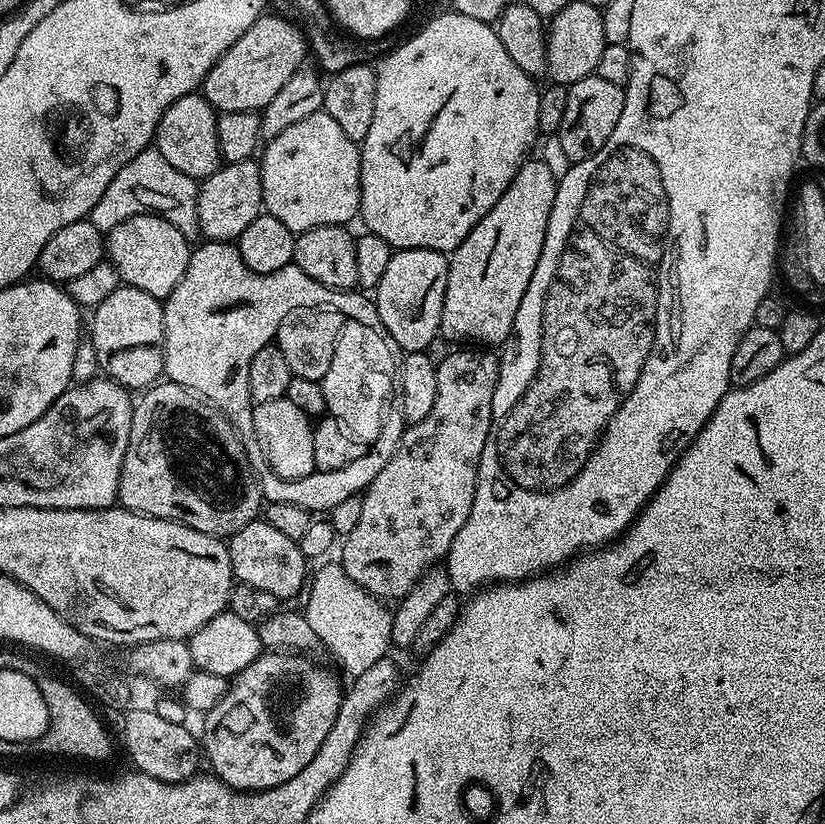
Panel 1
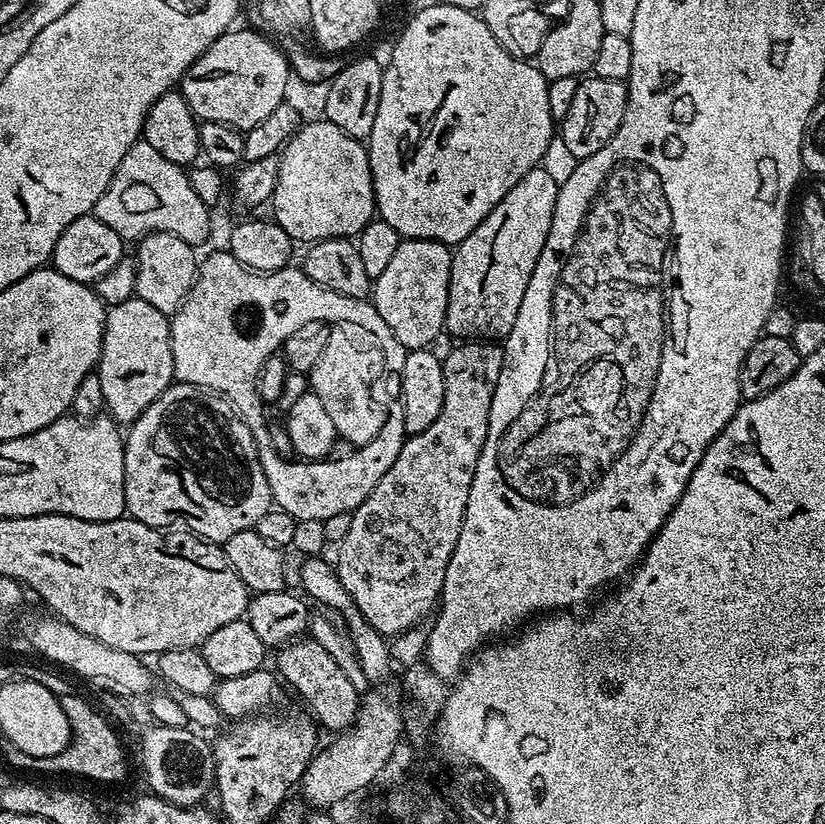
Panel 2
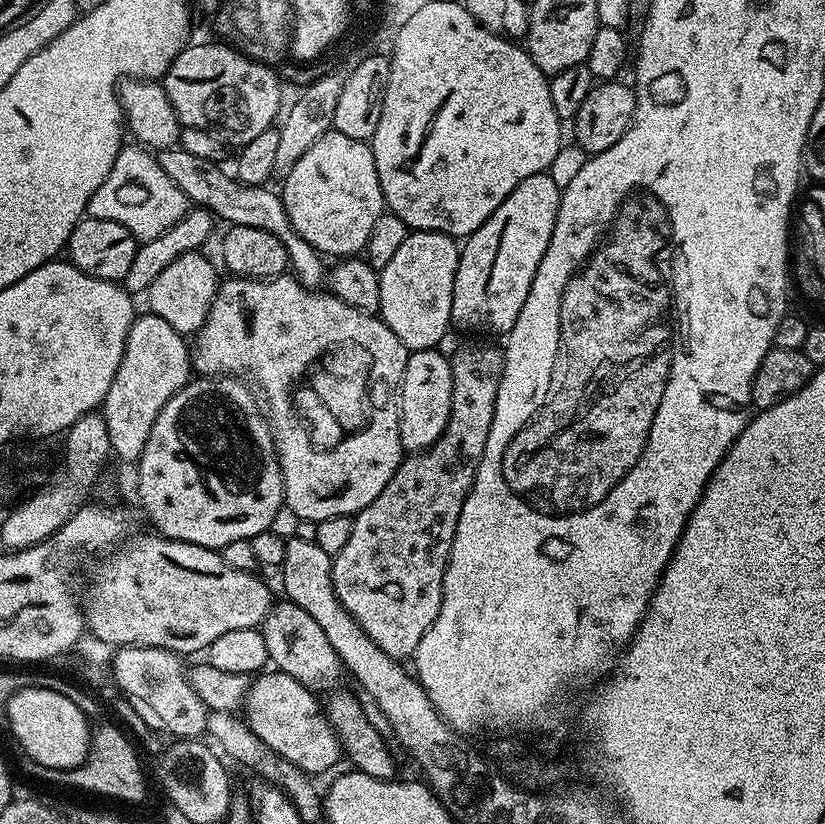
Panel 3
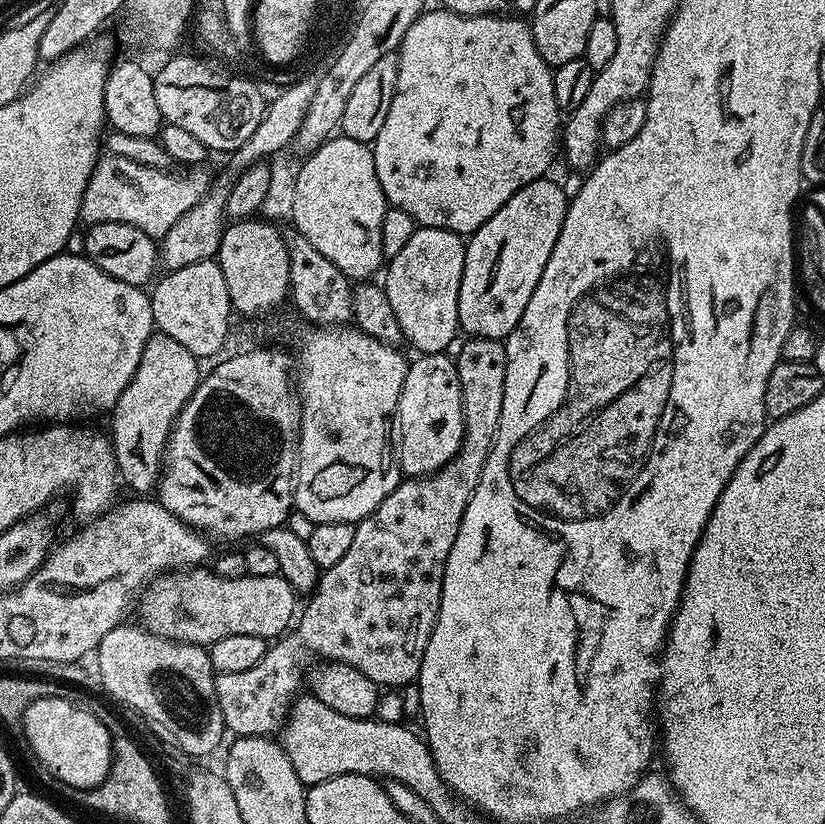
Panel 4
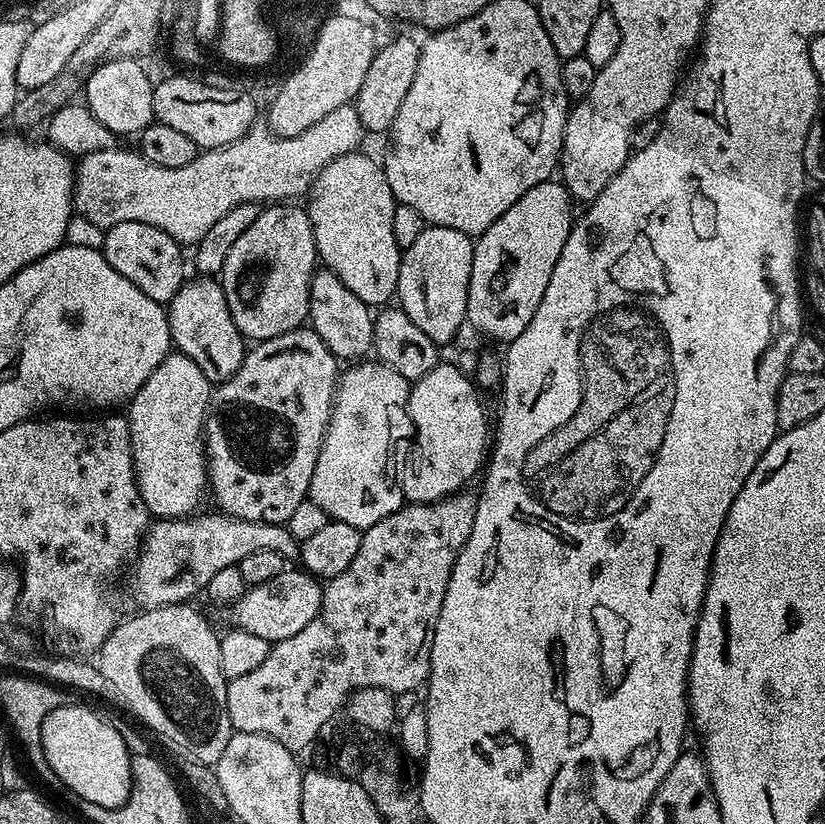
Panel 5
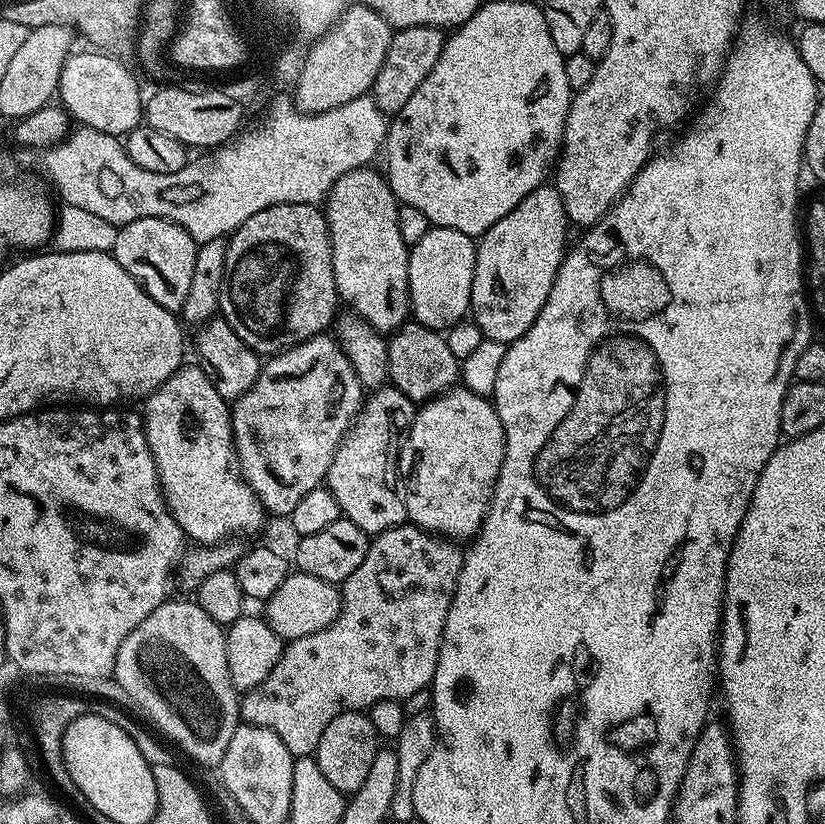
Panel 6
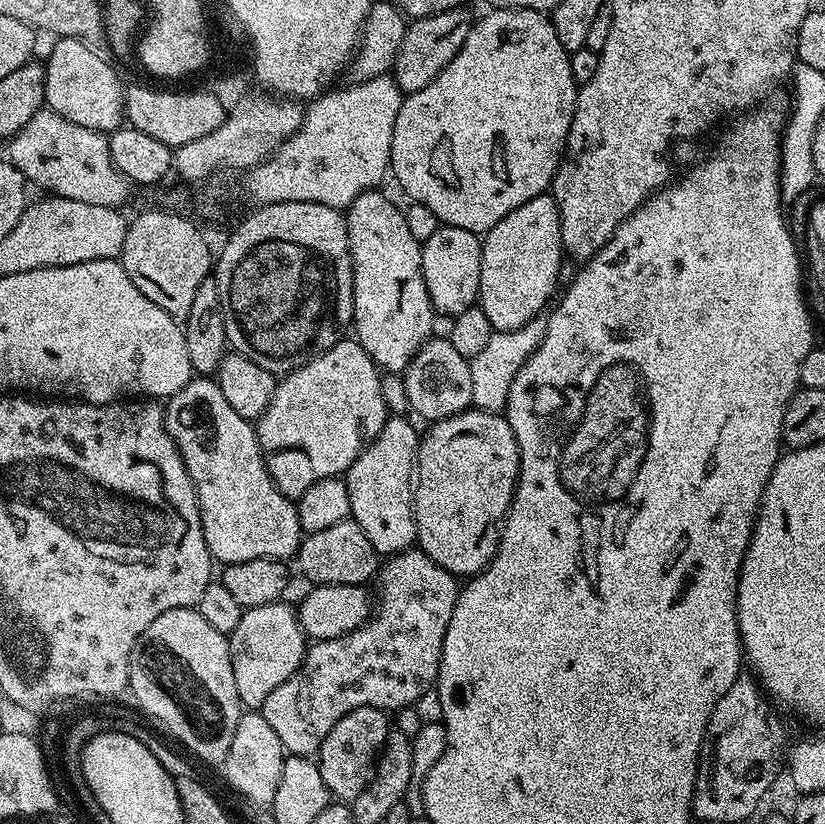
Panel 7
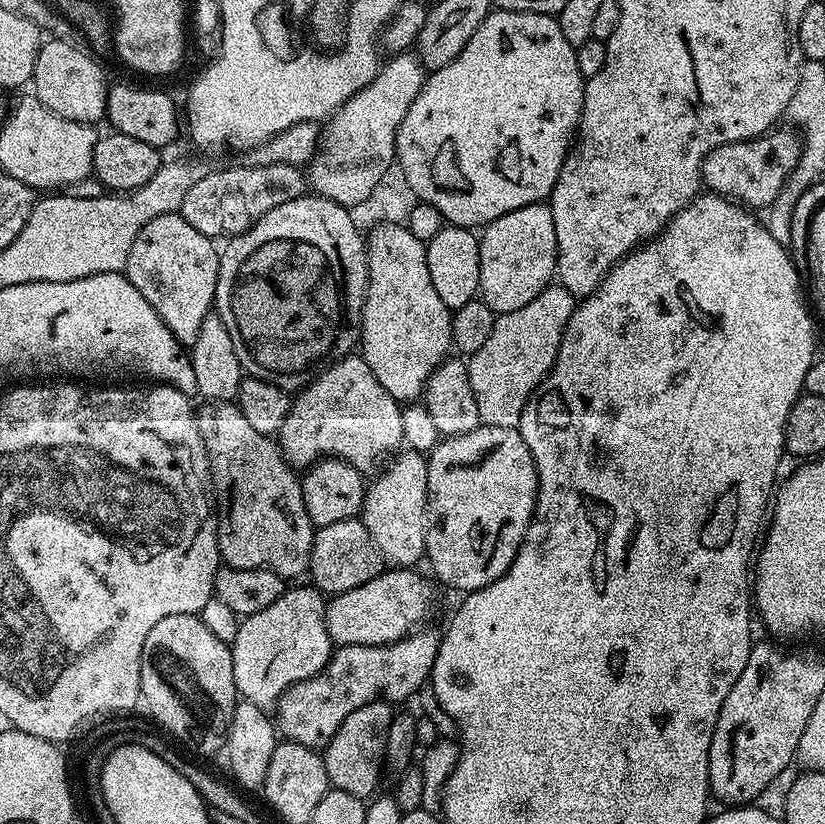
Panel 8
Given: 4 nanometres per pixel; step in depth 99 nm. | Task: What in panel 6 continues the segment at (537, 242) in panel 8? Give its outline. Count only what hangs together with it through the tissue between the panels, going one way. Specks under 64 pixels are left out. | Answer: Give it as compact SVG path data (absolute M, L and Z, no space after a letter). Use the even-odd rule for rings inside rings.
M541 186L526 194L526 198L522 198L522 202L518 202L518 206L510 210L510 214L498 218L498 222L494 222L494 226L490 226L490 230L486 230L483 236L479 237L470 316L480 327L486 340L507 346L522 338L526 330L530 330L542 306L546 306L550 286L554 286L554 278L558 274L560 263L564 261L566 245L569 243L568 231L570 225L566 206L562 206L562 194L558 194L555 186Z

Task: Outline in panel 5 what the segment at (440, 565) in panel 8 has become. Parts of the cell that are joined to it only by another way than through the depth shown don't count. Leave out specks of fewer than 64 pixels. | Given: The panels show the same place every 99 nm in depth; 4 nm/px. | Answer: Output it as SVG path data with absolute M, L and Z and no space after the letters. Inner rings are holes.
M438 362L430 374L418 378L408 389L406 411L412 419L412 428L416 431L416 445L408 456L404 468L399 469L398 483L404 492L405 501L409 504L432 504L435 500L444 500L447 496L455 496L467 489L472 479L481 475L490 452L490 424L484 413L484 404L480 401L473 377L462 371L455 363Z

